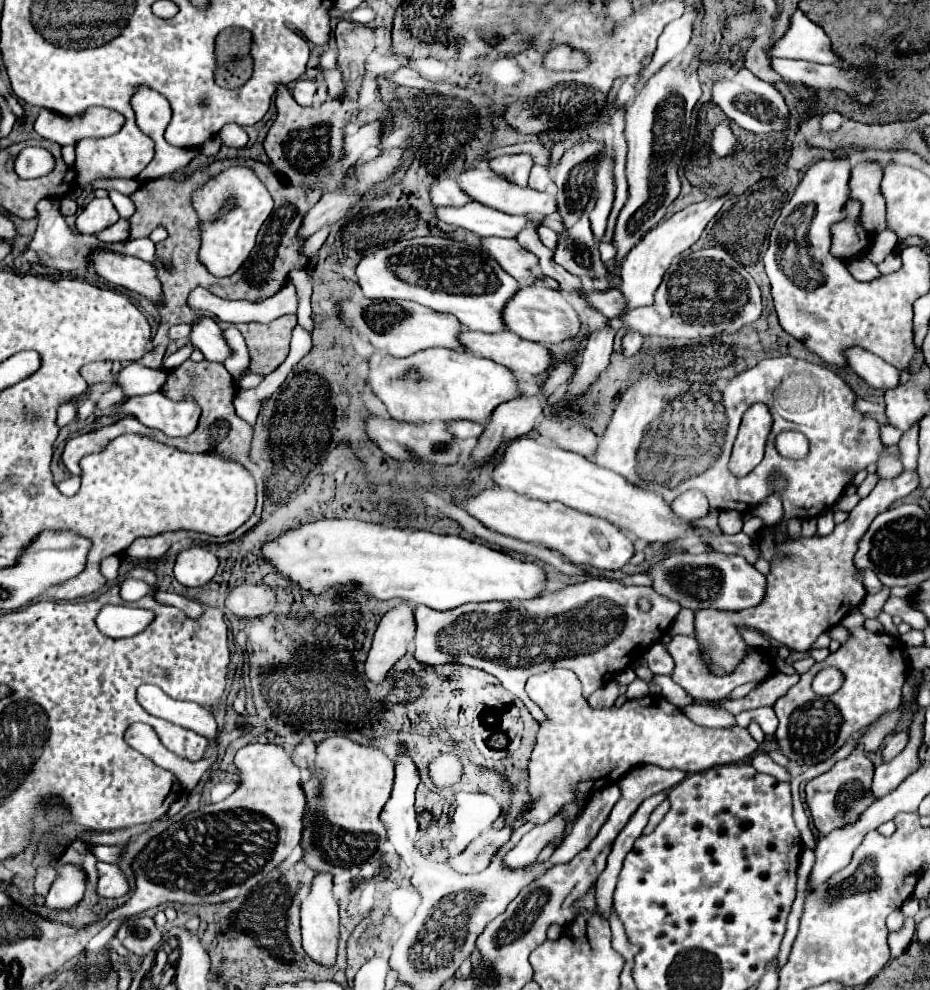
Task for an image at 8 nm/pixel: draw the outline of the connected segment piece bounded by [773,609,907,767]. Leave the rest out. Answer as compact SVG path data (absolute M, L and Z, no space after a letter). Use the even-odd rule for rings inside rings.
M853 609L847 617L843 617L841 625L851 633L849 641L845 641L825 661L815 663L805 675L801 675L801 681L793 685L783 697L779 697L773 705L779 717L779 727L775 731L779 749L789 761L801 767L827 761L837 749L847 743L847 737L869 727L881 713L893 711L901 705L901 687L907 677L903 643L893 635L867 631L863 627L863 615L859 609ZM885 649L889 649L887 659ZM823 667L835 667L845 677L843 687L829 697L819 697L811 691L811 679Z

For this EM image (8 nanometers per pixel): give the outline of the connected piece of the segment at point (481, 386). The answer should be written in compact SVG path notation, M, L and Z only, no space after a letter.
M425 349L405 359L373 353L367 357L369 385L385 403L389 415L409 423L469 419L487 423L493 409L503 401L519 397L519 387L511 371L491 359L475 357L469 351Z

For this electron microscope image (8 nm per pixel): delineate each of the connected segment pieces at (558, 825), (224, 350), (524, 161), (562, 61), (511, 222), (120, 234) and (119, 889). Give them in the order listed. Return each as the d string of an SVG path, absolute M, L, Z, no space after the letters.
M557 815L553 817L549 823L541 825L541 827L535 827L531 829L511 851L509 855L503 857L503 865L511 871L515 869L523 869L527 865L531 865L539 851L551 841L551 839L557 839L563 835L563 829L565 829L565 815Z
M199 317L191 323L189 343L197 347L207 361L223 363L225 357L229 355L229 347L225 345L223 331L217 327L217 323L211 317Z
M521 153L521 155L503 155L503 157L497 157L497 159L491 159L489 167L497 175L503 175L505 179L511 179L513 183L519 183L521 187L525 187L529 171L533 167L533 161L525 153Z
M557 45L551 51L547 51L543 59L543 67L549 71L581 71L591 63L589 55L583 51L577 51L569 45Z
M475 201L461 207L433 207L433 211L435 219L463 227L481 237L515 237L527 225L527 217L523 215L507 215Z
M119 219L115 225L95 233L95 239L103 241L103 243L119 243L119 241L125 241L129 237L129 223L127 219Z
M97 863L99 871L99 883L97 883L97 893L103 897L123 897L129 891L129 885L115 865L107 863Z

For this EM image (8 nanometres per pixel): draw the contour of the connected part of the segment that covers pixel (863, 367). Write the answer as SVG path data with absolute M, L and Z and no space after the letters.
M851 347L845 353L847 353L847 363L849 363L851 371L857 373L871 387L875 387L879 391L899 387L899 373L901 371L891 367L889 363L883 363L883 359L879 359L877 355L861 351L859 347Z

